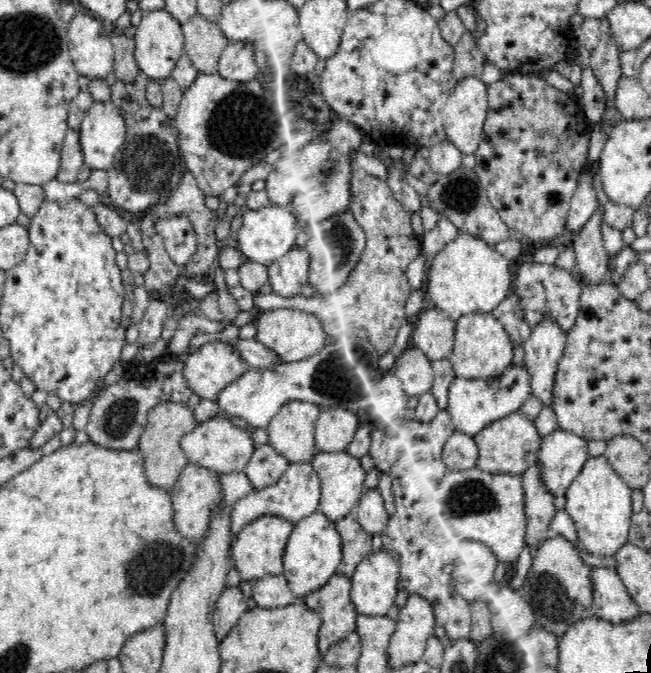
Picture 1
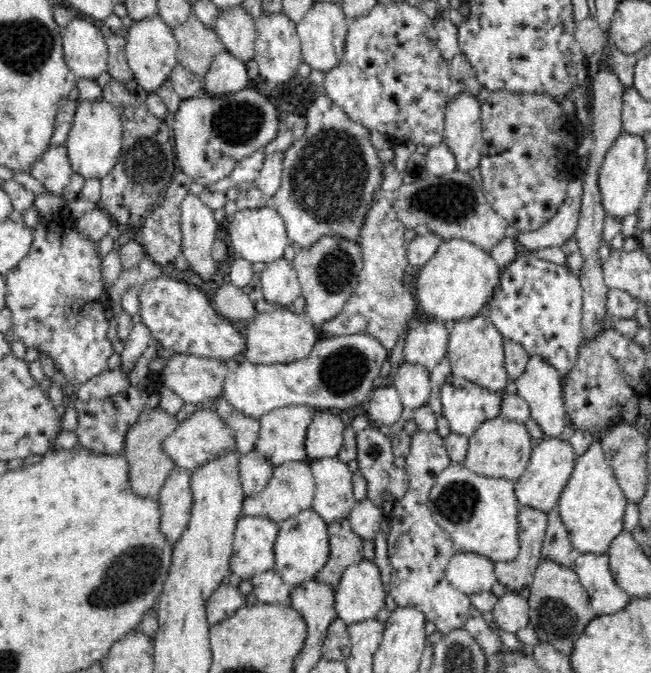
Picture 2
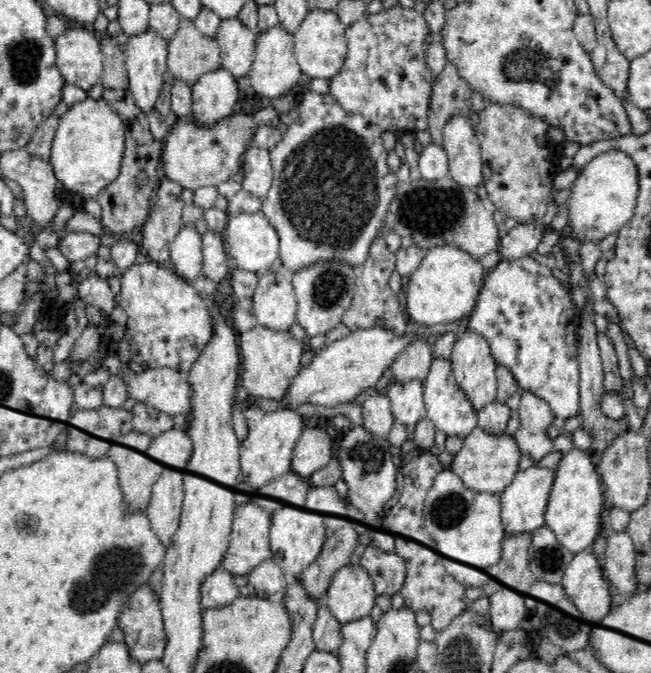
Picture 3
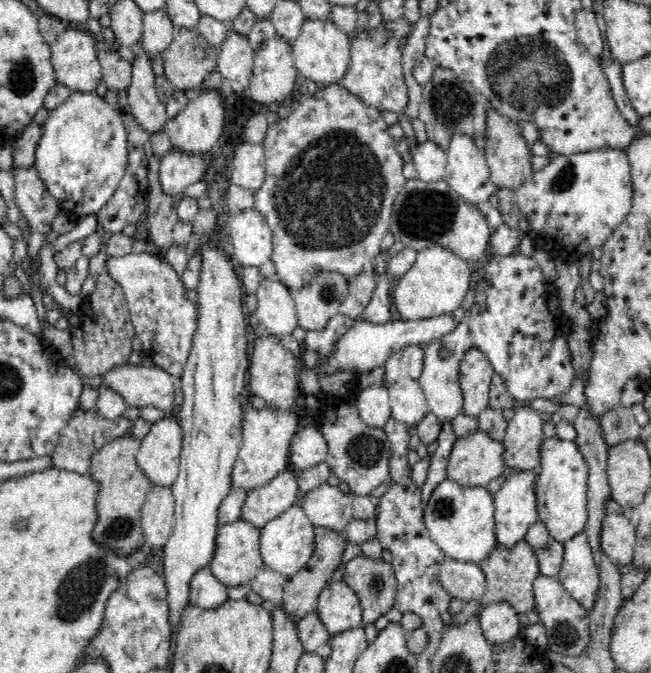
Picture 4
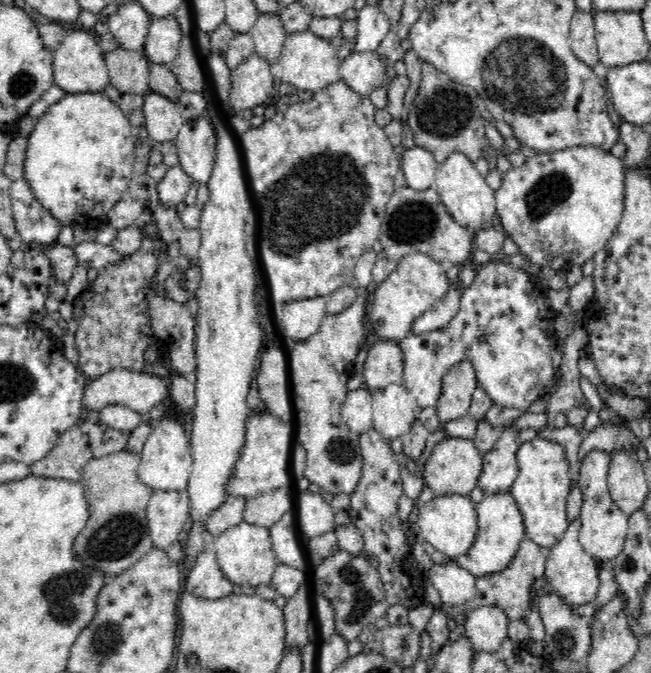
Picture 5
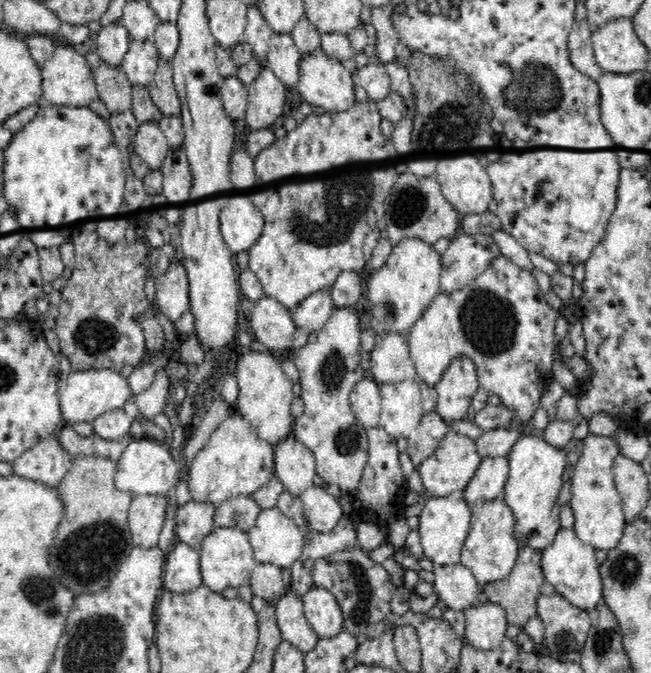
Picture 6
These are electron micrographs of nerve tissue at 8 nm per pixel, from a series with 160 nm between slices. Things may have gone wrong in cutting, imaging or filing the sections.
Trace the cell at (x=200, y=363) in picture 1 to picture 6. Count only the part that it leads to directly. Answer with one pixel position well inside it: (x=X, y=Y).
(x=84, y=396)

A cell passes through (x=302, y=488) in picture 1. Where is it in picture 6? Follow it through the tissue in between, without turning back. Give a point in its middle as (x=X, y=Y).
(x=240, y=512)

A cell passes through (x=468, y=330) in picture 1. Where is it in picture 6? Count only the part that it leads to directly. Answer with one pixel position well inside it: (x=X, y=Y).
(x=454, y=393)

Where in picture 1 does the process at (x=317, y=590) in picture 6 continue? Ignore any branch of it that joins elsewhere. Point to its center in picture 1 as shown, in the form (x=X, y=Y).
(x=374, y=585)

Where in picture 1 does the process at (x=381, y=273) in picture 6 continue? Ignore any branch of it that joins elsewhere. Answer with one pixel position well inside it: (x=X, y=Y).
(x=468, y=278)

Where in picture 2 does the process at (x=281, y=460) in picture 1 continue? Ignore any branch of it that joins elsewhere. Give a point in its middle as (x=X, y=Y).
(x=255, y=468)

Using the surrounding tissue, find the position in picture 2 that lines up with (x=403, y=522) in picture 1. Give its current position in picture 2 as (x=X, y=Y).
(x=402, y=519)

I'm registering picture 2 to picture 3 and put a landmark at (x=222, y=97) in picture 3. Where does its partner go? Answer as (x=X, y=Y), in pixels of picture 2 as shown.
(x=223, y=95)

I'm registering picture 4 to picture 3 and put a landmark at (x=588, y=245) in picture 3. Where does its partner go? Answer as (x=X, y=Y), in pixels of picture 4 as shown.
(x=589, y=242)

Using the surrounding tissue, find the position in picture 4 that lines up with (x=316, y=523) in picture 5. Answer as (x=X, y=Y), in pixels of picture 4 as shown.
(x=332, y=520)

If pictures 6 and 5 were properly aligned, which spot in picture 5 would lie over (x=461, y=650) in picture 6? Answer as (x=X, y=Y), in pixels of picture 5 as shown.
(x=456, y=654)

